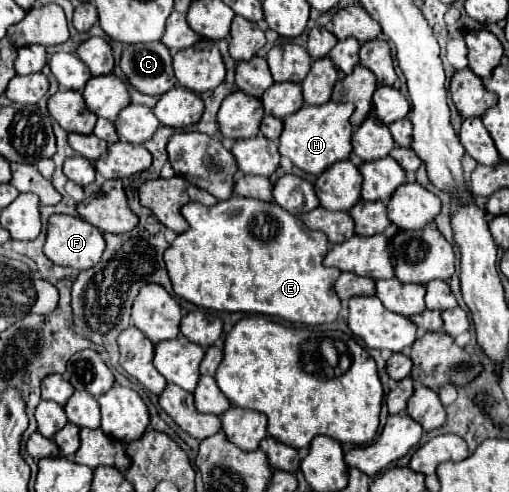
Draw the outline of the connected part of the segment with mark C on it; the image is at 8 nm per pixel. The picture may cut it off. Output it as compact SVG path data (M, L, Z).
M162 42L126 46L120 58L120 68L128 82L142 94L162 96L176 86L172 56Z

